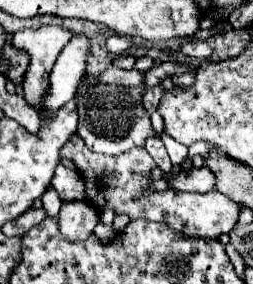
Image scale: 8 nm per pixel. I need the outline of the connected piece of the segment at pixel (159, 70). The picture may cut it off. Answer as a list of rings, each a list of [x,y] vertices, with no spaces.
[[[163,62],[159,66],[153,66],[145,72],[143,84],[135,86],[135,88],[125,88],[125,86],[105,86],[105,84],[97,84],[91,86],[79,100],[77,100],[77,114],[79,114],[79,124],[77,124],[77,134],[85,140],[85,144],[93,150],[93,152],[101,152],[101,154],[109,154],[109,156],[117,156],[123,154],[135,146],[145,146],[145,140],[149,136],[153,136],[153,126],[151,126],[151,118],[147,114],[147,110],[143,108],[143,94],[153,88],[159,86],[163,78],[169,78],[173,74],[181,74],[185,72],[185,68],[177,62]]]

